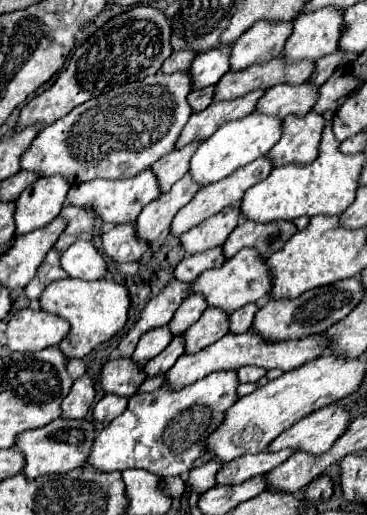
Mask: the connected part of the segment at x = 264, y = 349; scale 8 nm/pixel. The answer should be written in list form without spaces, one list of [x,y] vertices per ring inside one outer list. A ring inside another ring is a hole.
[[[247,330],[243,334],[227,334],[221,340],[217,340],[215,344],[199,350],[197,354],[183,354],[175,366],[165,374],[165,386],[167,388],[183,388],[187,384],[193,384],[195,380],[199,380],[201,376],[209,376],[213,372],[237,372],[243,366],[261,366],[265,370],[271,368],[281,368],[281,370],[293,370],[309,360],[315,360],[319,354],[323,354],[323,350],[327,348],[327,338],[323,334],[319,336],[307,336],[301,340],[291,340],[291,342],[279,342],[279,344],[269,344],[265,340],[261,340],[255,332]]]

